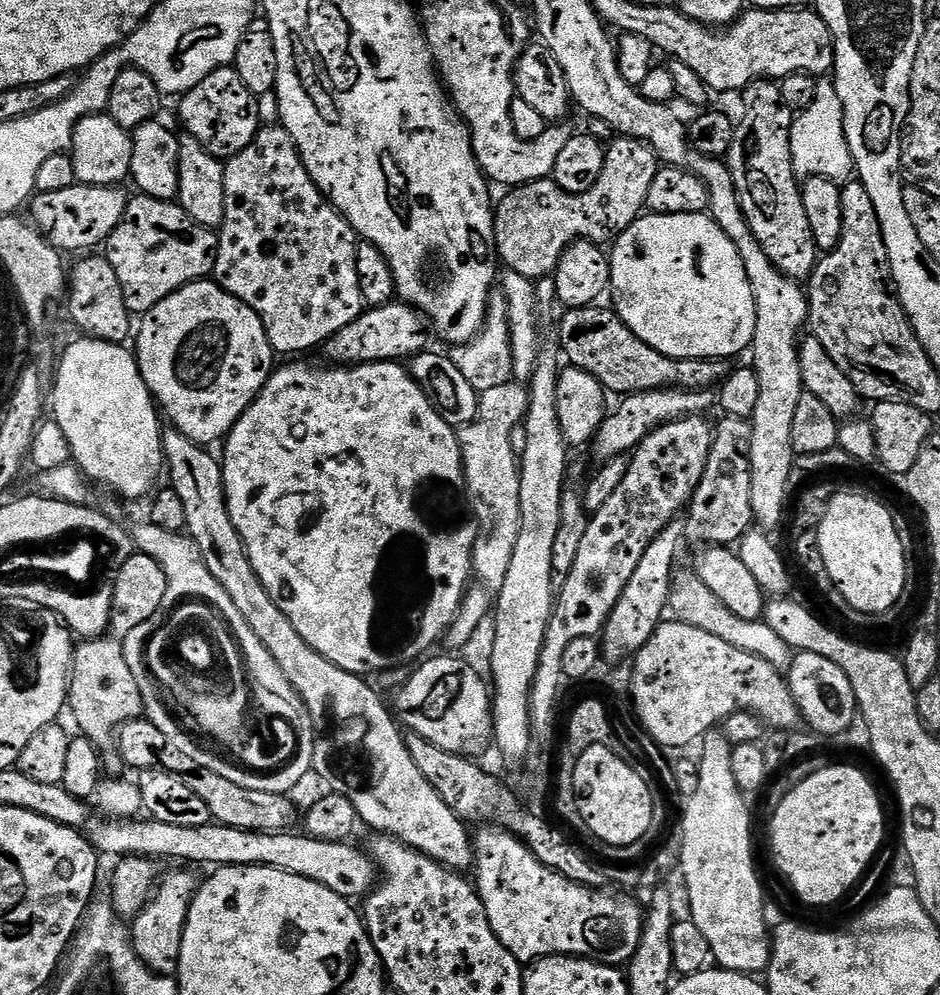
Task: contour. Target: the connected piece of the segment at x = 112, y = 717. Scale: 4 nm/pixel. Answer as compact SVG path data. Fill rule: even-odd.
M97 638L84 640L75 649L72 671L68 681L67 707L76 715L79 731L87 736L97 749L113 747L114 733L129 720L135 720L144 708L144 696L140 693L137 673L126 666L123 646L119 639Z

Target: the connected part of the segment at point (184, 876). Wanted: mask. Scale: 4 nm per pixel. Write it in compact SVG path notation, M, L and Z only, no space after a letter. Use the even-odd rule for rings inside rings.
M184 871L188 872L172 872L165 880L163 877L155 887L151 900L130 924L132 947L140 955L140 961L159 976L176 975L182 954L182 934L186 930L186 918L196 896L198 879L196 880L195 874L192 873L195 871Z

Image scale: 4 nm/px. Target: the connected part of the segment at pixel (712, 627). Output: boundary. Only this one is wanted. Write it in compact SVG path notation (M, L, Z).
M677 567L672 576L671 592L668 600L669 611L679 623L696 626L708 634L722 638L733 646L734 650L746 650L752 655L762 657L770 662L780 671L785 671L791 667L792 649L782 639L775 630L765 621L752 621L738 618L723 605L714 592L710 590L693 567Z

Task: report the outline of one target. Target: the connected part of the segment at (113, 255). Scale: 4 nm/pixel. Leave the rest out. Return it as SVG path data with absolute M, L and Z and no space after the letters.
M136 194L129 199L124 220L110 233L102 252L118 274L126 306L134 314L143 314L179 288L212 276L217 239L215 231L195 224L179 203Z

